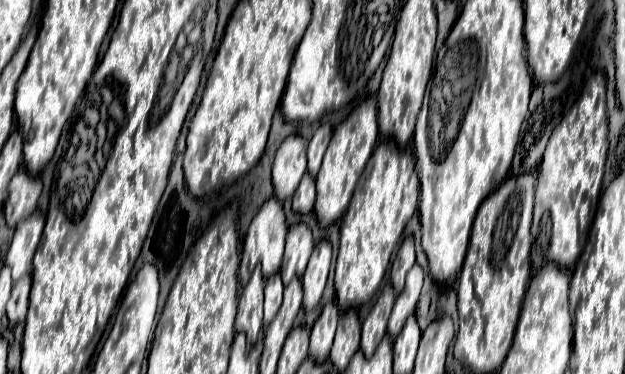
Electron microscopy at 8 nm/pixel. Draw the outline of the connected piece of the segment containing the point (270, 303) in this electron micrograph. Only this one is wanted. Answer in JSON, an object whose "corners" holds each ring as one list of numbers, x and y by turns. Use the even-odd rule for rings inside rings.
{"corners":[[275,274,265,284,265,318,263,318,263,326,269,326,269,322,275,318,277,310,281,308,281,302,283,302,283,282,281,282,281,274]]}

